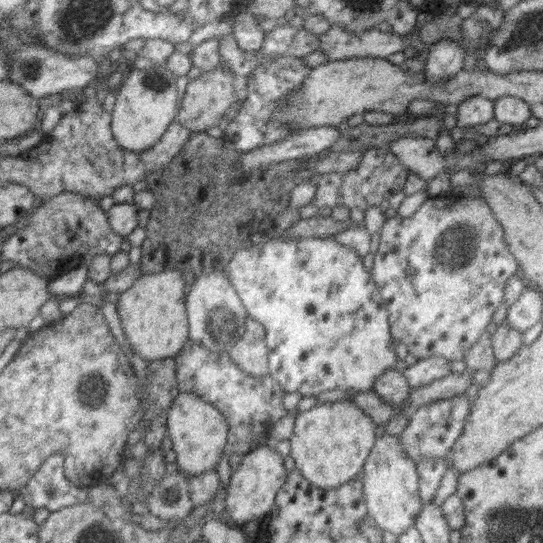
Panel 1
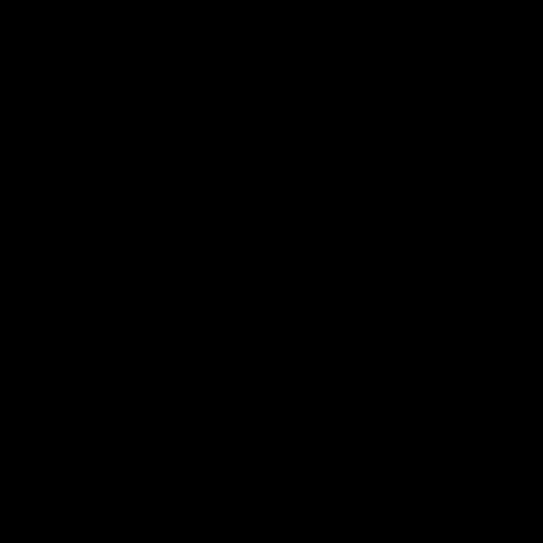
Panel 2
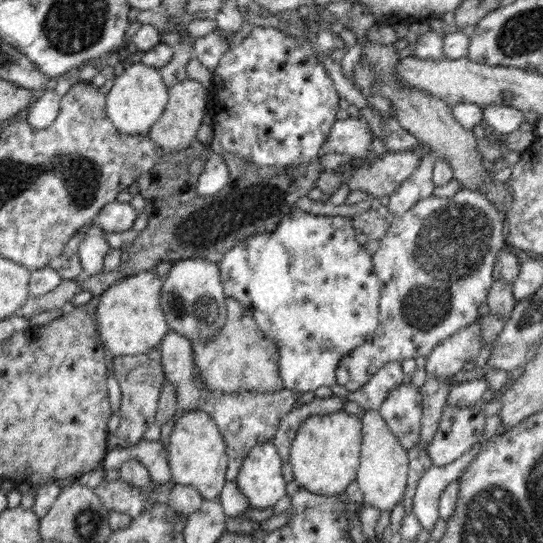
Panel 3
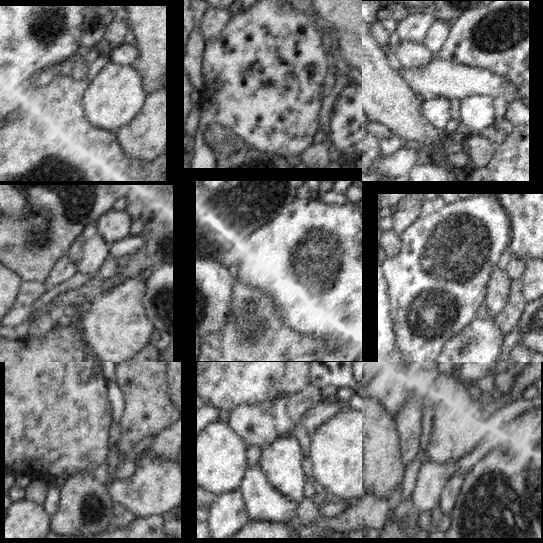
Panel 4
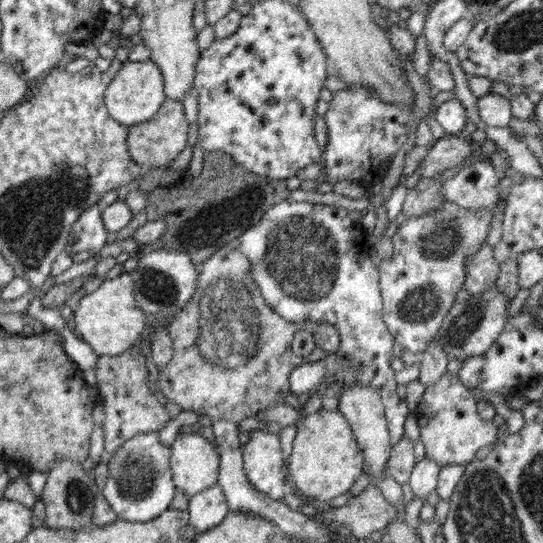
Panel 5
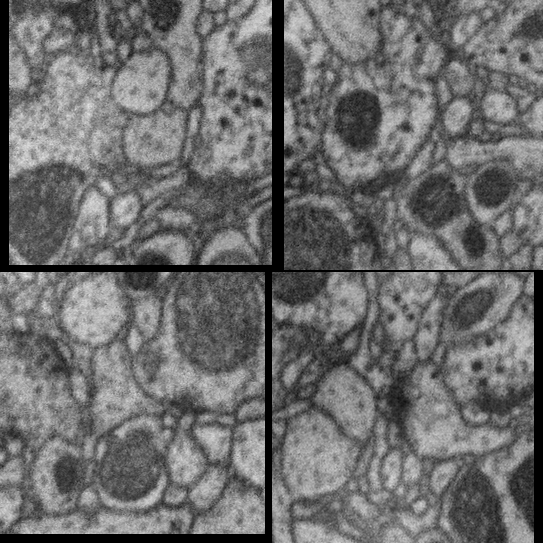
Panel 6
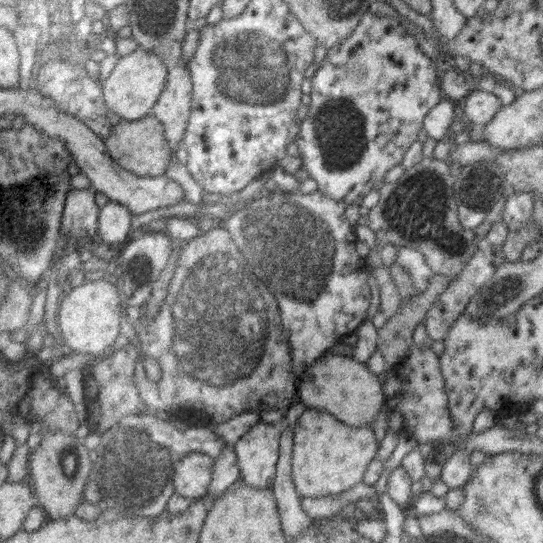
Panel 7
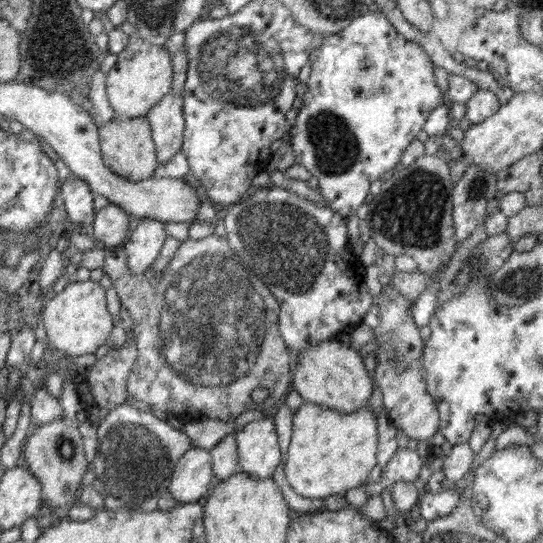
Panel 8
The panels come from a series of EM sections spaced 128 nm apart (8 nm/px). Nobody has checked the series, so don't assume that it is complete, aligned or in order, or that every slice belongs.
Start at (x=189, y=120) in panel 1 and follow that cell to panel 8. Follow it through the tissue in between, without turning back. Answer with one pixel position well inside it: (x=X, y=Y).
(x=127, y=146)

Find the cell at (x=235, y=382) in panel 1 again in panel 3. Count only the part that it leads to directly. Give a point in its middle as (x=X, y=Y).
(x=245, y=419)

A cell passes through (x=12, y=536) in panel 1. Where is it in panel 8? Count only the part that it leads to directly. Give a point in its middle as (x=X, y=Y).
(x=19, y=496)

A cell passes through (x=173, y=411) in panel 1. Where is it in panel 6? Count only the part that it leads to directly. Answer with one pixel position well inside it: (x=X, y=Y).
(x=186, y=463)

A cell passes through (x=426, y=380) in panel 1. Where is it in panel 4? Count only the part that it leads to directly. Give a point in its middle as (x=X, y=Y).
(x=476, y=348)

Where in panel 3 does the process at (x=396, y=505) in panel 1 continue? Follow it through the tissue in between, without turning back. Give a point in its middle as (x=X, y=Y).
(x=383, y=468)

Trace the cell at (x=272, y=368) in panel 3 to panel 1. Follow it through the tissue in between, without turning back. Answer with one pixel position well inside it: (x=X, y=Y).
(x=251, y=354)

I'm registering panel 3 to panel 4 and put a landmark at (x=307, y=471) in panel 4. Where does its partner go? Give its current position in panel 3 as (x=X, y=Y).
(x=285, y=472)

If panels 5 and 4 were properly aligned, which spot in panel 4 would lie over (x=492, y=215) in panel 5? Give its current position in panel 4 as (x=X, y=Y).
(x=501, y=223)

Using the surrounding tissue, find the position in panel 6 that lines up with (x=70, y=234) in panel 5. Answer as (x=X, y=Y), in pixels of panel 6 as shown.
(x=78, y=227)

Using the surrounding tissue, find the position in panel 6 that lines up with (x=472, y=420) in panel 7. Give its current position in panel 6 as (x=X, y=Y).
(x=463, y=419)

